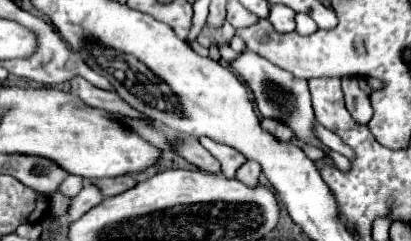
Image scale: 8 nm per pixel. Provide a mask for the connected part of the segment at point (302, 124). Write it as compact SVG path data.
M242 53L232 63L232 67L252 89L262 117L282 119L282 121L286 121L286 125L294 131L294 135L300 141L322 147L322 143L312 133L312 127L314 127L316 119L312 119L312 103L310 103L310 91L308 91L308 81L306 79L296 79L288 71L282 71L280 67L274 67L272 63L268 63L266 59L262 59L260 55L254 55L254 53Z

